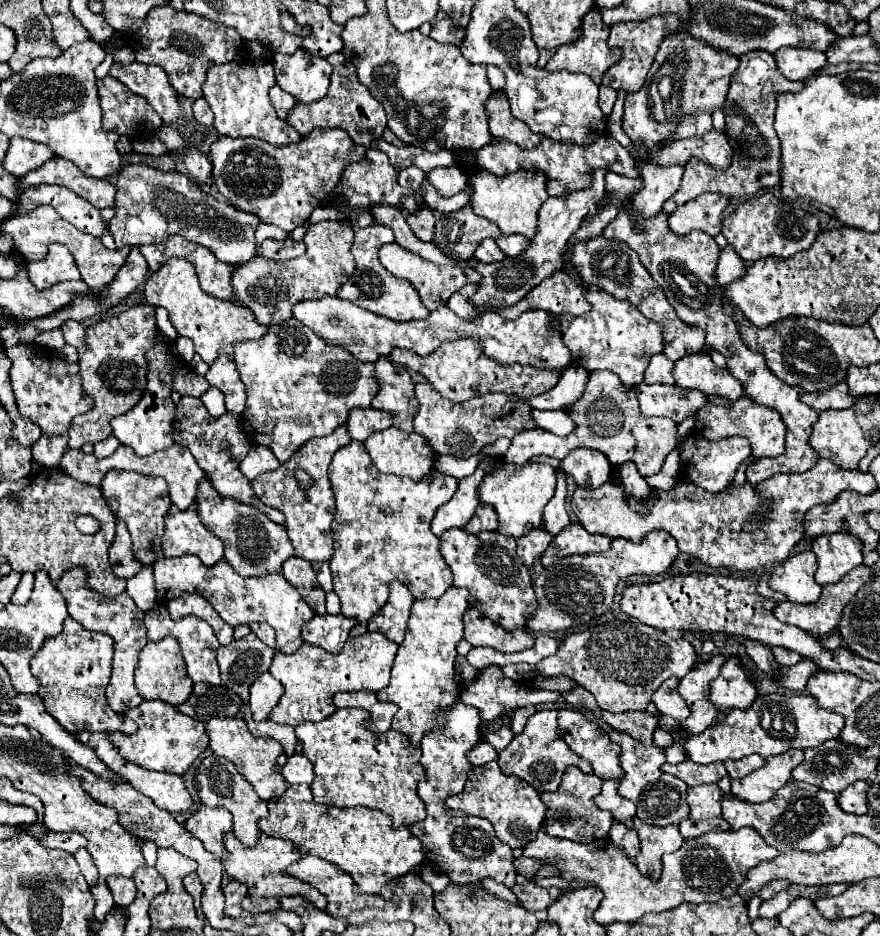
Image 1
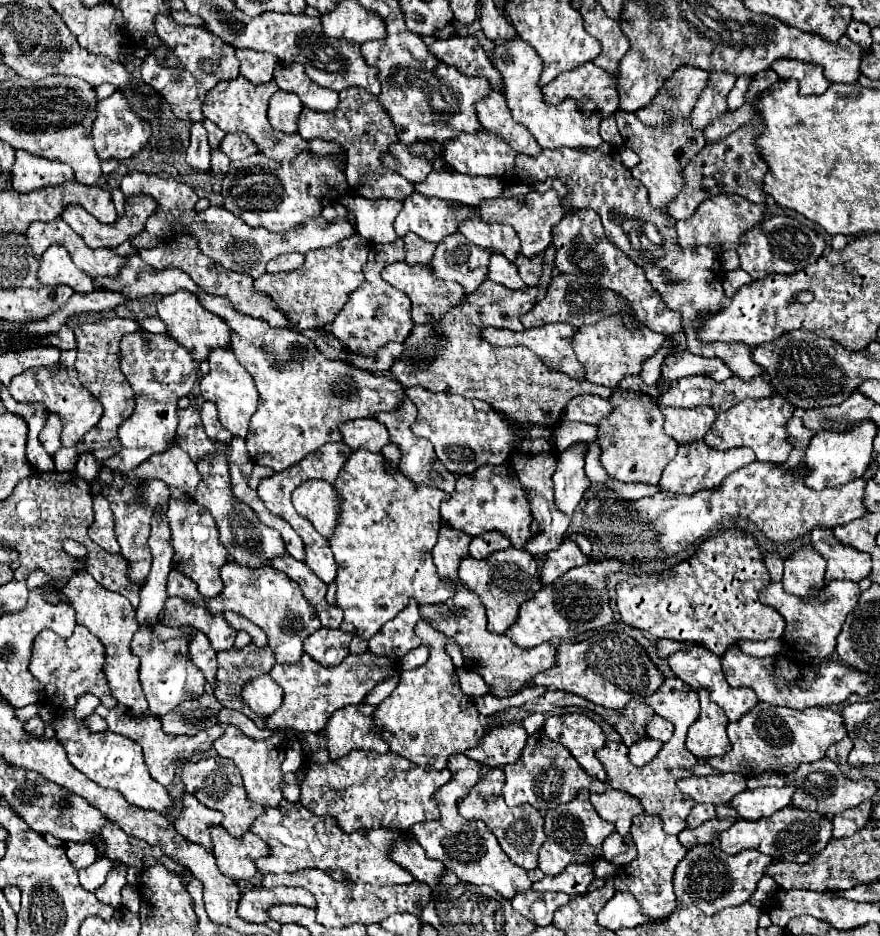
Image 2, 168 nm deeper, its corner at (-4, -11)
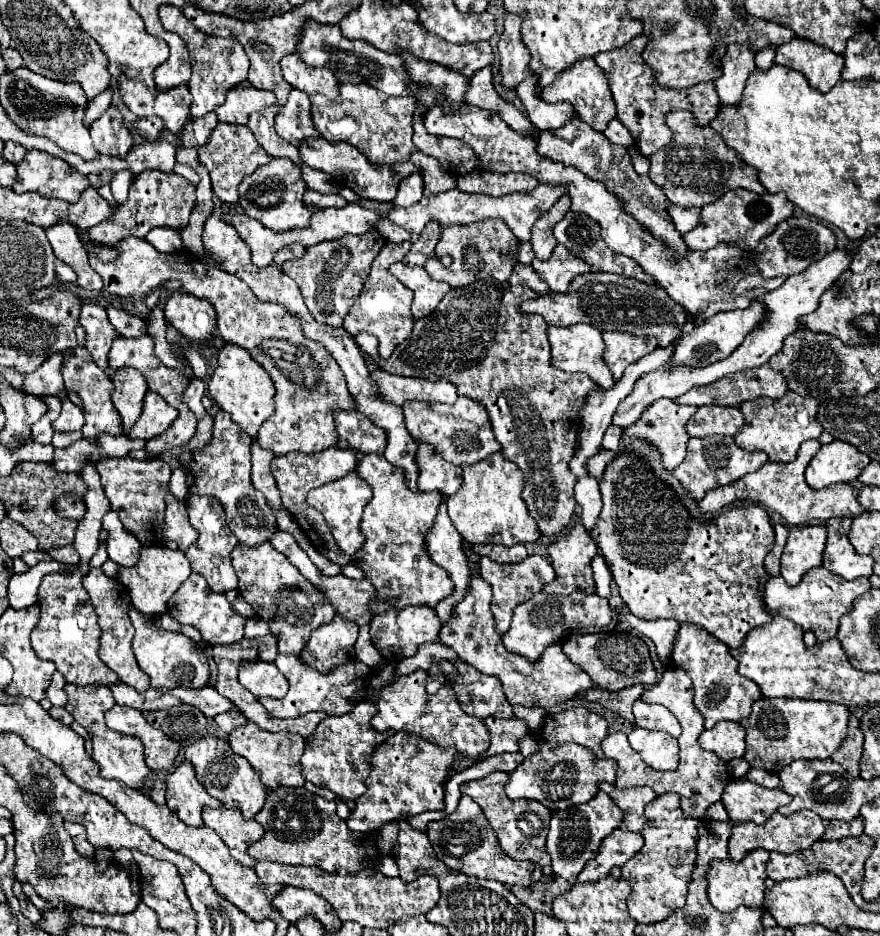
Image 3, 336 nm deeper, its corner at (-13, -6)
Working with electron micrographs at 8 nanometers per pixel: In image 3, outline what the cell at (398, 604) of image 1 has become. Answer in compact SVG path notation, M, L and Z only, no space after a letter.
M408 606L404 610L390 610L384 614L376 614L370 622L370 636L376 650L388 662L400 662L416 654L418 646L424 642L438 640L440 622L436 622L436 610L428 606Z

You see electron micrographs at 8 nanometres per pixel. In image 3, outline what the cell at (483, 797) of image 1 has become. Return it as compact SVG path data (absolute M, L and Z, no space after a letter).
M492 772L484 778L464 782L464 786L460 786L460 790L462 790L462 794L470 796L482 808L490 826L498 834L500 848L510 858L532 860L540 866L548 866L550 858L548 858L548 852L546 852L546 834L548 834L548 822L550 822L552 812L536 800L510 800L504 792L506 784L508 784L508 774L506 772Z

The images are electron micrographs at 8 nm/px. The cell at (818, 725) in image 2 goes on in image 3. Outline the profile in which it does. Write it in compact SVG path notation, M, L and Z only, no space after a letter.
M760 698L752 714L740 724L746 730L744 760L752 768L778 772L794 760L826 760L848 736L850 710L834 702L810 702L794 698Z

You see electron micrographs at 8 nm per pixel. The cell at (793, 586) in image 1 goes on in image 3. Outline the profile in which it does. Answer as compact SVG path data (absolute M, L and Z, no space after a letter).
M824 524L798 526L790 530L782 554L782 578L788 586L796 586L804 572L822 566L822 552L826 542Z

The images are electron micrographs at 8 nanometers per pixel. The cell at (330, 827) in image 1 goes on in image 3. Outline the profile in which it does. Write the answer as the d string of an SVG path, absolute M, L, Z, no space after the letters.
M276 788L268 792L266 804L256 814L256 820L264 826L266 834L248 848L254 860L318 866L332 874L352 874L380 862L376 840L348 830L346 822L336 814L336 802L312 794L306 788Z

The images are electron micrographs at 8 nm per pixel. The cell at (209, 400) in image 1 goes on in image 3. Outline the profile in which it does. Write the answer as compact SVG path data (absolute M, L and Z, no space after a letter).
M218 410L214 418L214 434L212 440L194 452L194 464L188 466L188 492L200 496L214 496L226 510L228 528L238 538L240 544L256 548L262 542L268 542L272 534L278 530L272 508L266 504L262 492L258 492L250 482L250 446L252 438L240 430L230 420L230 414Z

